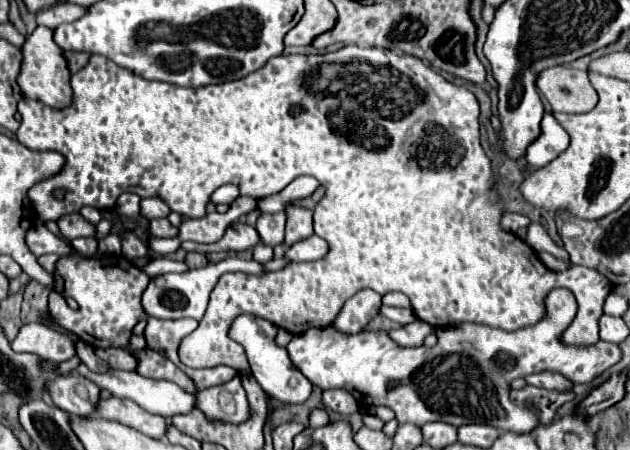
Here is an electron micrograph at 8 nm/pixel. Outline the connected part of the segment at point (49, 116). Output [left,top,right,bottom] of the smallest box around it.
[16,44,612,372]

